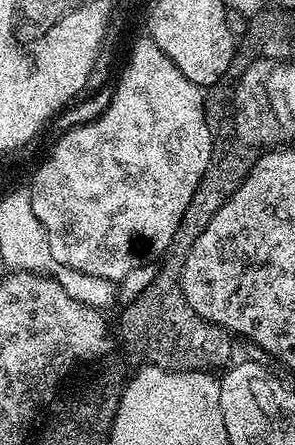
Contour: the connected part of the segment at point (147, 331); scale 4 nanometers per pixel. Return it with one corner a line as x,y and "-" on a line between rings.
229,140
213,144
211,162
207,162
207,170
203,170
203,178
199,178
199,186
191,198
191,206
187,206
179,222
179,230
175,230
175,238
171,238
156,265
154,281
137,298
121,308
121,340
137,355
134,357
144,363
167,371
208,372
221,367
224,369
234,359
234,337
227,329
191,310
181,289
181,275
183,262
195,238
207,230
207,222
211,222
219,206
223,206
227,198
235,194
237,180
245,176
245,168
249,168
249,164
245,164
245,152
237,152

